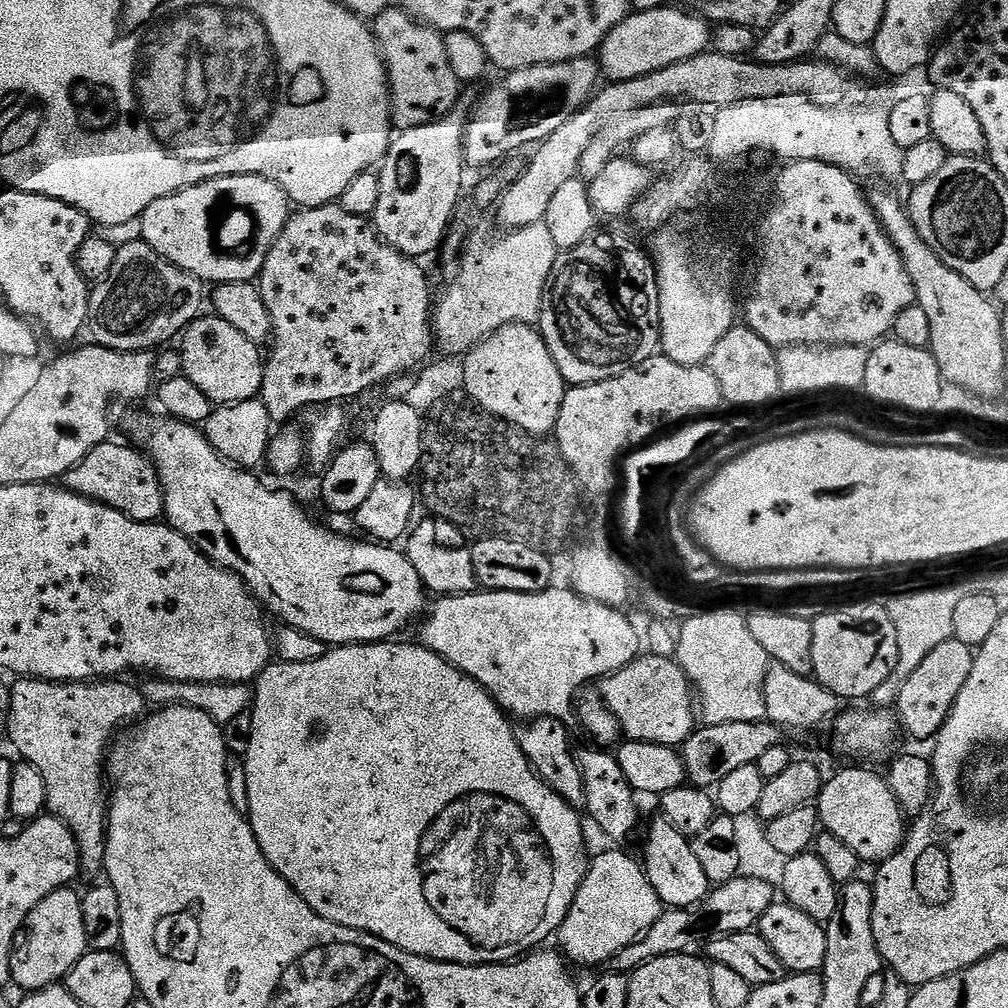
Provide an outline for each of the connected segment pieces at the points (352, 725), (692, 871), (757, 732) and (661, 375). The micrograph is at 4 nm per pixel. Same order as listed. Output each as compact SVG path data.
M373 642L370 644L346 644L332 646L325 651L322 658L314 662L298 662L286 664L273 662L264 669L261 676L254 681L254 699L250 713L253 720L253 733L250 737L249 750L242 757L246 768L247 789L249 790L250 810L246 813L249 824L258 838L258 846L262 846L262 854L290 882L290 886L305 900L322 918L359 932L369 932L382 942L390 942L390 946L398 946L398 950L406 950L406 954L414 954L431 960L441 960L447 964L507 964L523 957L526 950L535 949L543 940L548 940L559 933L562 922L570 910L580 883L586 878L590 855L584 845L584 828L580 825L580 816L573 805L567 804L532 768L532 763L522 754L517 733L512 733L513 721L509 719L503 708L496 705L496 699L491 696L474 678L470 678L462 670L455 668L452 663L432 652L419 642L413 644L396 644L397 642Z
M657 818L653 822L652 829L648 832L648 845L644 848L642 863L661 905L668 908L695 909L707 900L710 885L706 878L706 870L702 870L698 858L694 858L689 837L678 834L678 830L674 830L674 826L670 826L668 820Z
M726 722L722 725L697 727L689 740L682 745L682 757L687 779L697 788L705 790L720 784L733 770L757 764L775 744L781 743L781 729L771 722L750 724L748 722Z
M657 354L609 380L569 387L558 410L554 443L571 466L581 493L604 496L612 488L612 464L608 460L620 448L644 440L656 424L713 408L716 400L720 400L720 392L716 392L712 376L704 376L699 366L678 366L669 356Z

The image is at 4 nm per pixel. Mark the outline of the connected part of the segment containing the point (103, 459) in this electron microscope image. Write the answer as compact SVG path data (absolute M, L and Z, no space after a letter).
M105 442L99 444L94 450L90 450L90 454L86 454L86 458L82 458L82 462L78 462L78 466L74 466L62 478L63 487L69 492L76 492L80 496L97 500L99 504L110 506L143 524L159 521L164 516L164 491L160 485L160 475L155 464L139 447L127 448L124 444L112 443Z

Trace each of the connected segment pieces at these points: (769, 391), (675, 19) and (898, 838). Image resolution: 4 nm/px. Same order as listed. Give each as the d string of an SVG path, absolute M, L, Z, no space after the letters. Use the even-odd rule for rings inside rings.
M734 326L718 341L718 346L714 346L712 351L712 366L715 376L720 377L721 383L724 383L725 392L732 400L743 401L747 405L753 405L757 409L761 406L767 406L775 396L781 395L780 379L778 378L778 362L774 362L772 357L778 354L777 349L766 343L754 329L747 326Z
M675 6L645 12L633 11L625 20L618 22L618 26L614 26L614 30L610 30L610 34L606 34L600 43L598 67L609 81L629 80L662 70L662 66L674 66L674 62L694 58L700 52L709 51L709 48L710 24L699 15L691 16Z
M848 766L830 775L820 792L818 815L823 831L846 842L861 862L889 860L904 844L906 814L900 809L898 798L890 790L887 779L876 772L867 772L864 766Z

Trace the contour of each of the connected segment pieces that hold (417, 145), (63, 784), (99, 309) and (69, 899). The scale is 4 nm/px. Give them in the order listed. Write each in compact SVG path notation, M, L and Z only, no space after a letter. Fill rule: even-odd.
M460 106L453 108L452 111L447 112L447 114L444 115L441 118L441 120L436 120L432 124L427 124L426 126L414 126L413 128L403 129L403 131L401 131L399 133L399 135L397 135L395 137L395 139L393 139L392 145L390 145L388 148L388 155L384 157L382 163L379 165L378 175L380 177L380 181L378 182L378 210L374 210L374 214L371 216L370 220L371 220L371 223L374 225L376 232L380 235L381 240L384 240L386 243L388 243L388 245L391 248L393 248L394 250L398 250L401 254L403 254L403 256L411 256L413 258L421 258L420 256L430 255L431 252L435 250L435 248L437 251L437 249L439 249L441 247L441 245L443 245L444 237L447 236L448 229L449 229L450 225L453 223L454 217L452 217L452 215L455 214L456 207L458 207L460 204L460 191L462 191L464 188L464 168L466 169L466 157L464 154L464 138L466 135L466 129L469 127L469 124L470 124L469 113L467 111L464 113L462 108L463 107L460 107Z
M23 677L15 682L11 685L11 710L6 714L10 740L23 763L32 764L38 774L42 774L42 782L46 782L47 811L70 826L78 842L81 869L92 876L101 875L106 858L110 803L110 792L106 787L106 757L113 747L112 738L118 730L145 717L147 702L137 685L132 686L118 678L59 682Z
M143 239L135 240L129 244L121 244L117 247L116 258L114 260L114 267L110 270L110 275L107 276L100 284L95 285L91 289L88 298L88 322L87 327L92 328L91 339L95 343L101 344L104 348L109 348L110 350L118 350L119 352L146 352L149 350L159 349L161 346L159 344L164 344L167 340L172 340L181 335L187 329L188 325L192 323L193 320L197 319L201 315L202 309L200 307L205 307L206 304L206 288L204 292L205 285L200 281L197 276L192 276L188 272L184 272L178 266L174 266L166 258L162 258L156 251L150 247L150 245L145 244Z
M69 886L66 888L59 888L54 890L54 894L46 894L46 898L42 898L42 902L38 902L38 906L34 906L34 910L28 916L28 923L26 925L26 936L28 932L28 941L24 944L24 953L13 955L12 957L12 979L11 983L13 985L17 984L21 988L21 993L27 994L30 992L41 992L42 989L50 987L52 984L59 984L63 981L69 974L70 970L74 970L74 966L83 957L85 952L89 951L88 939L86 938L86 922L82 920L82 896L78 891L75 892L75 887Z

